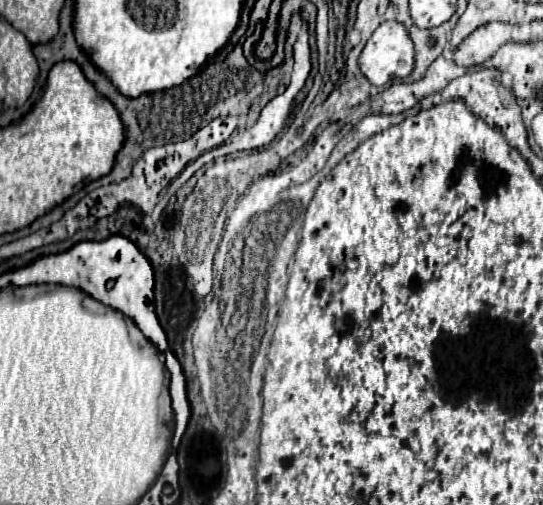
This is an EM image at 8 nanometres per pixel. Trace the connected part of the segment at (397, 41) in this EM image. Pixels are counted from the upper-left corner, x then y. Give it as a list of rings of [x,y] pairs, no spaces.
[[[397,20],[383,22],[365,44],[359,56],[359,64],[361,72],[375,86],[385,86],[397,78],[407,78],[411,74],[411,68],[415,68],[415,46],[411,36],[407,36],[407,28],[403,28],[403,24],[399,24]]]

